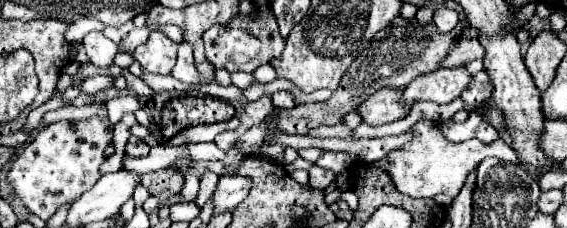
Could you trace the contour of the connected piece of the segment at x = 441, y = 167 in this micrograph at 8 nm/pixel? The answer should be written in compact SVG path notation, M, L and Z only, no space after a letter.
M418 122L416 126L412 126L412 132L414 132L414 138L410 144L406 144L402 150L390 152L386 158L376 162L378 166L388 168L394 180L394 186L402 188L400 192L410 198L434 198L438 194L456 198L462 186L466 184L468 174L478 166L480 160L488 156L500 158L504 162L520 164L518 154L504 140L496 140L492 144L482 144L480 140L466 140L466 142L454 144L454 142L448 142L438 132L438 124L434 122Z

